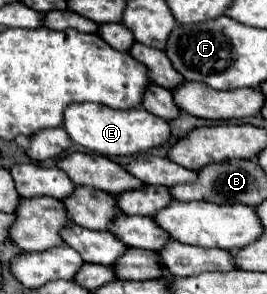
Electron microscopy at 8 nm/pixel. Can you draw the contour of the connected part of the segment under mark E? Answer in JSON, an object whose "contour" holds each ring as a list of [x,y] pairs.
{"contour":[[[71,103],[63,113],[63,129],[69,139],[89,151],[101,155],[135,155],[163,145],[169,139],[169,123],[161,117],[151,115],[143,107],[113,111],[97,103]]]}

